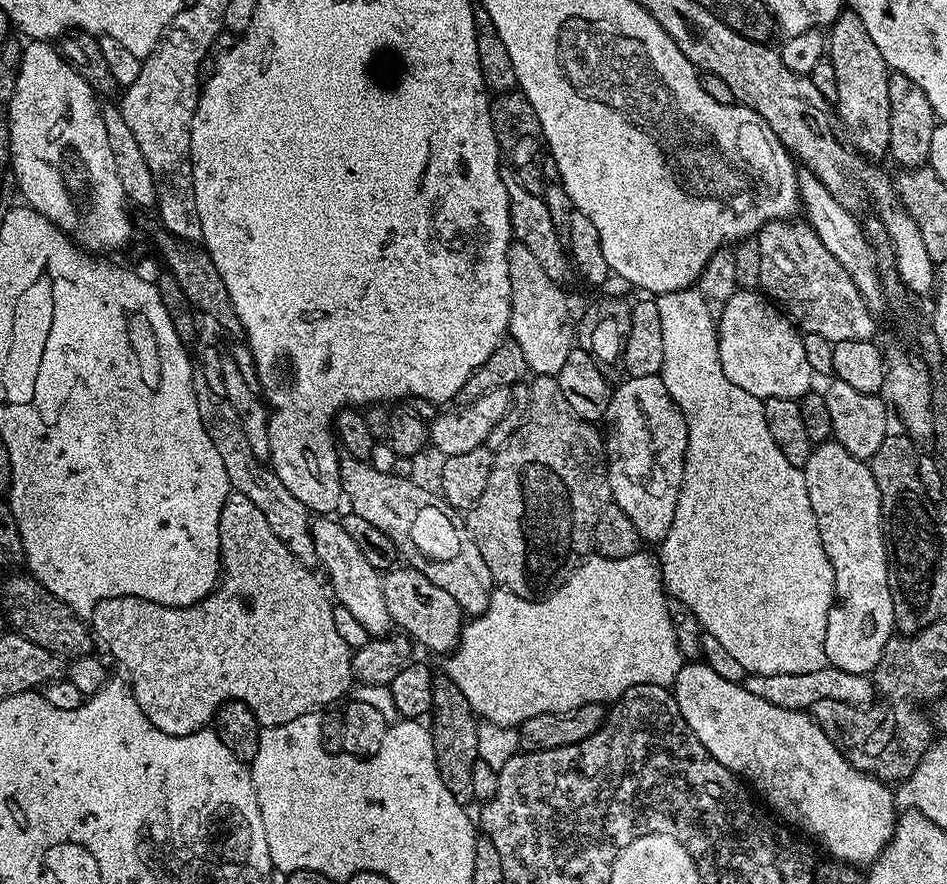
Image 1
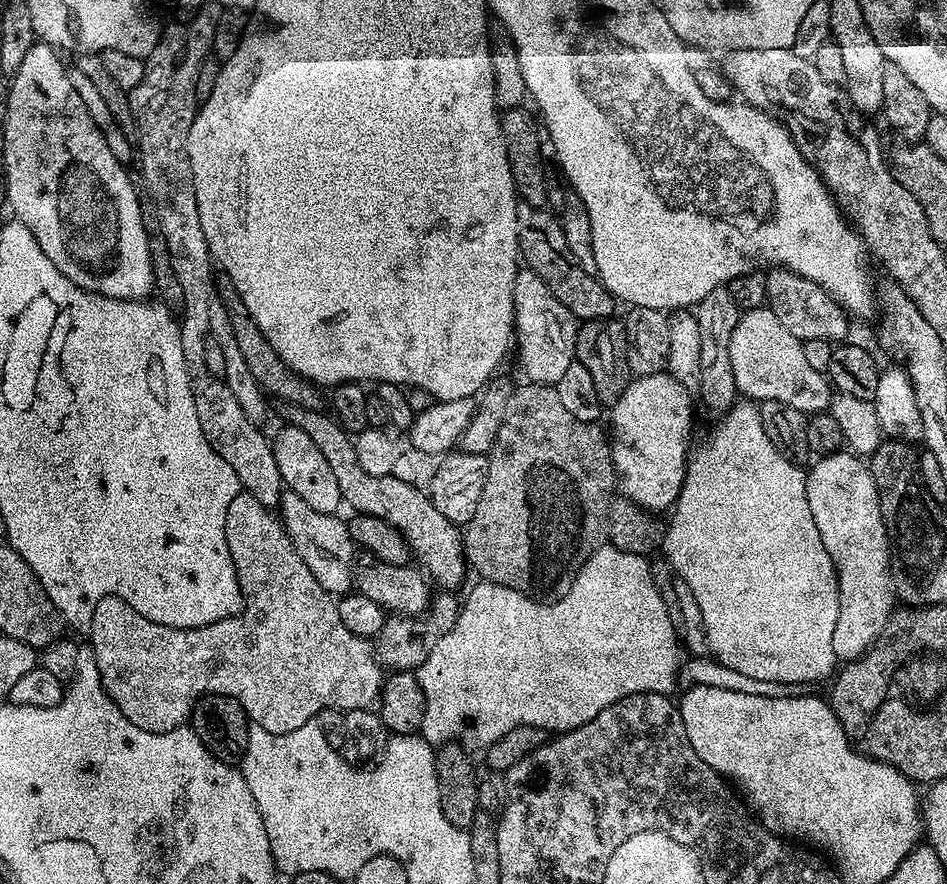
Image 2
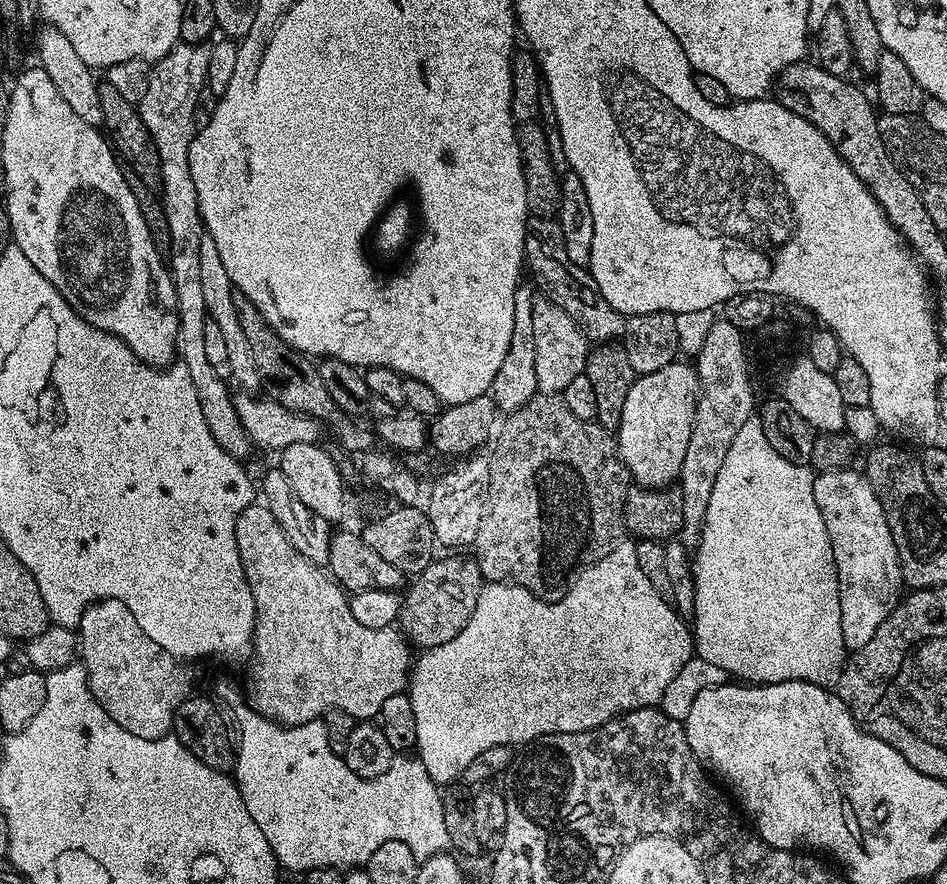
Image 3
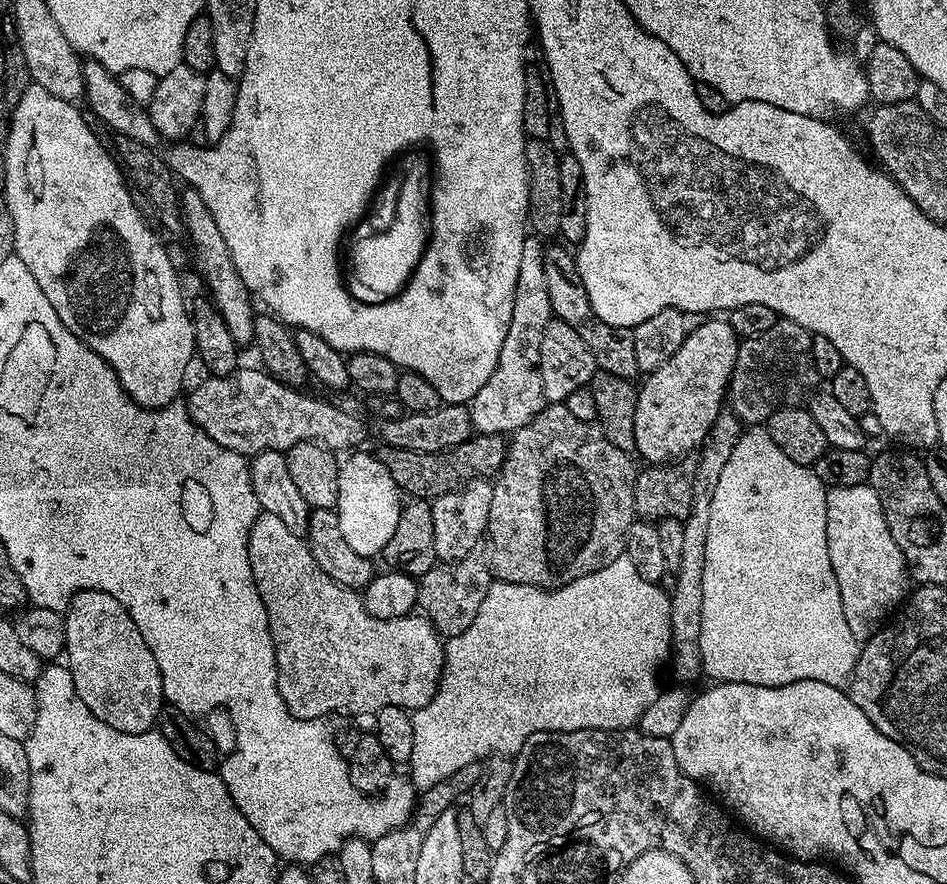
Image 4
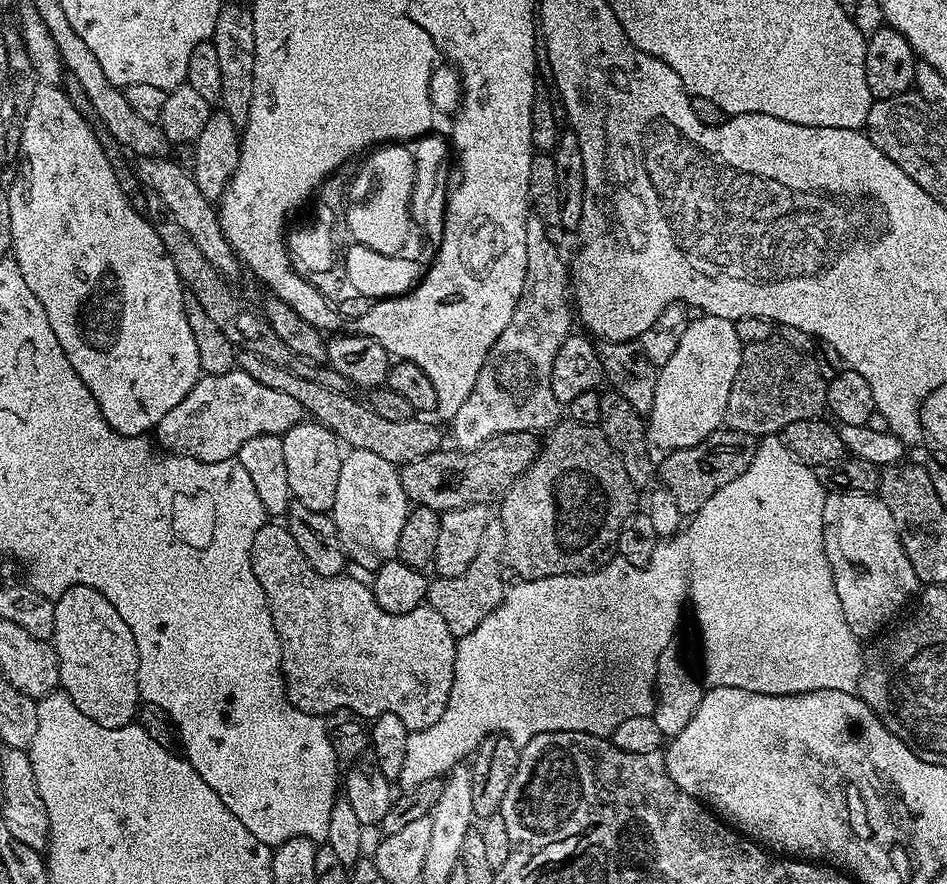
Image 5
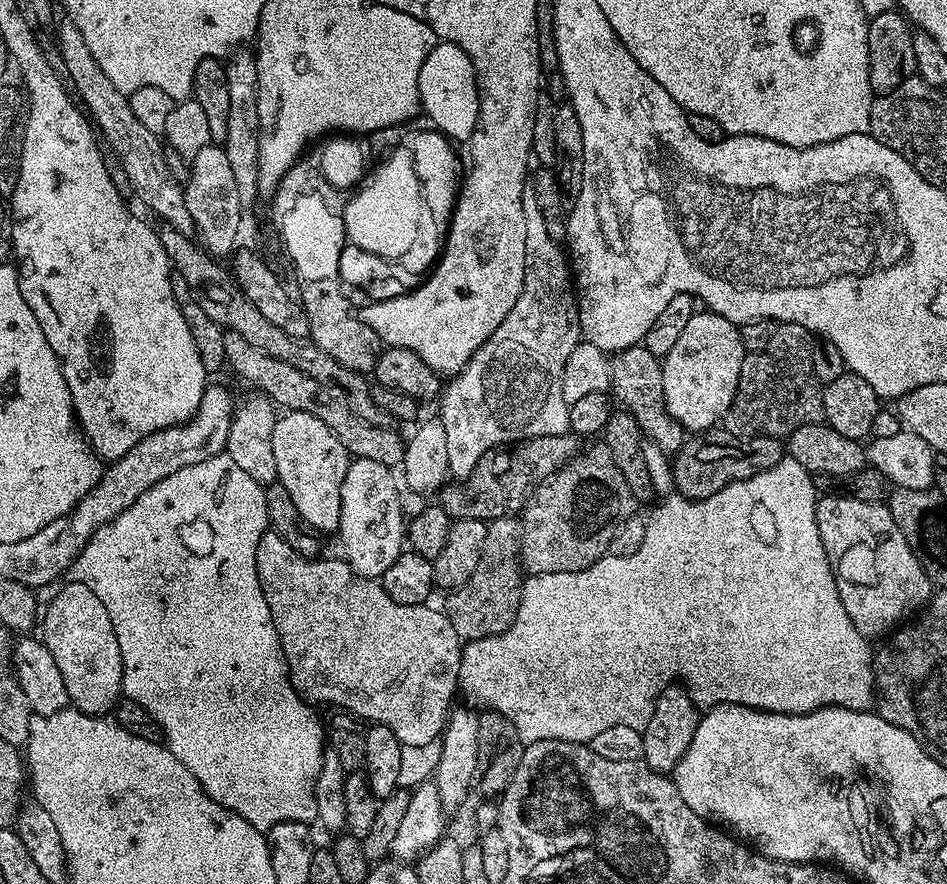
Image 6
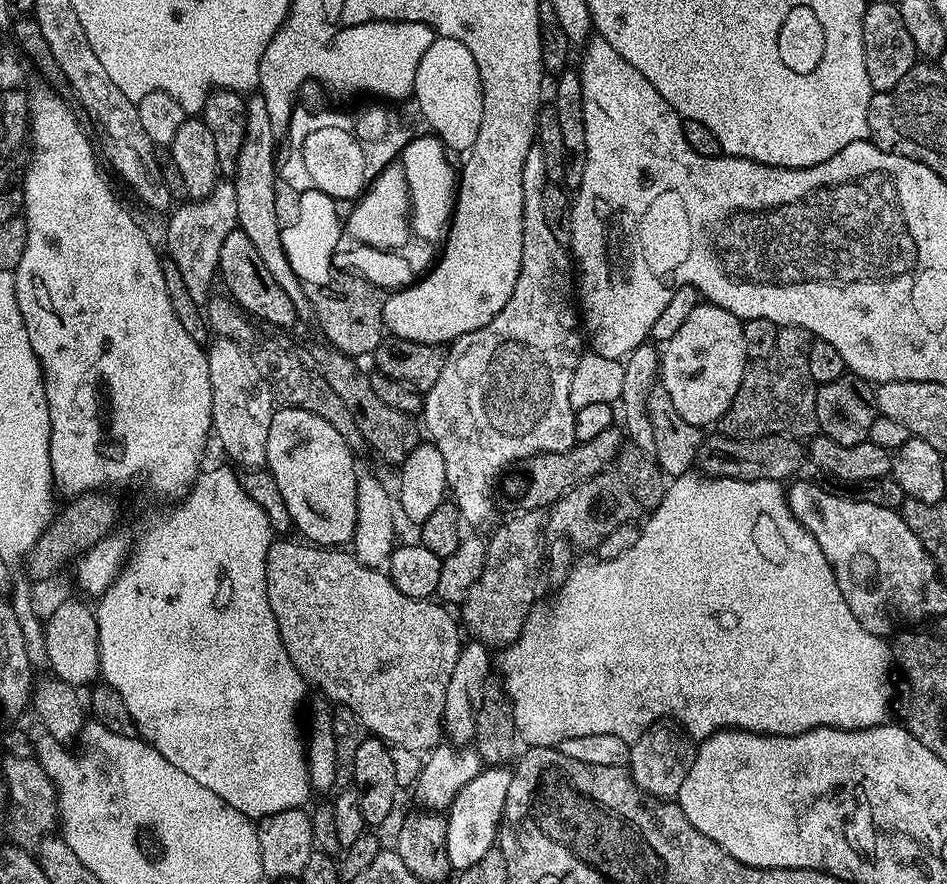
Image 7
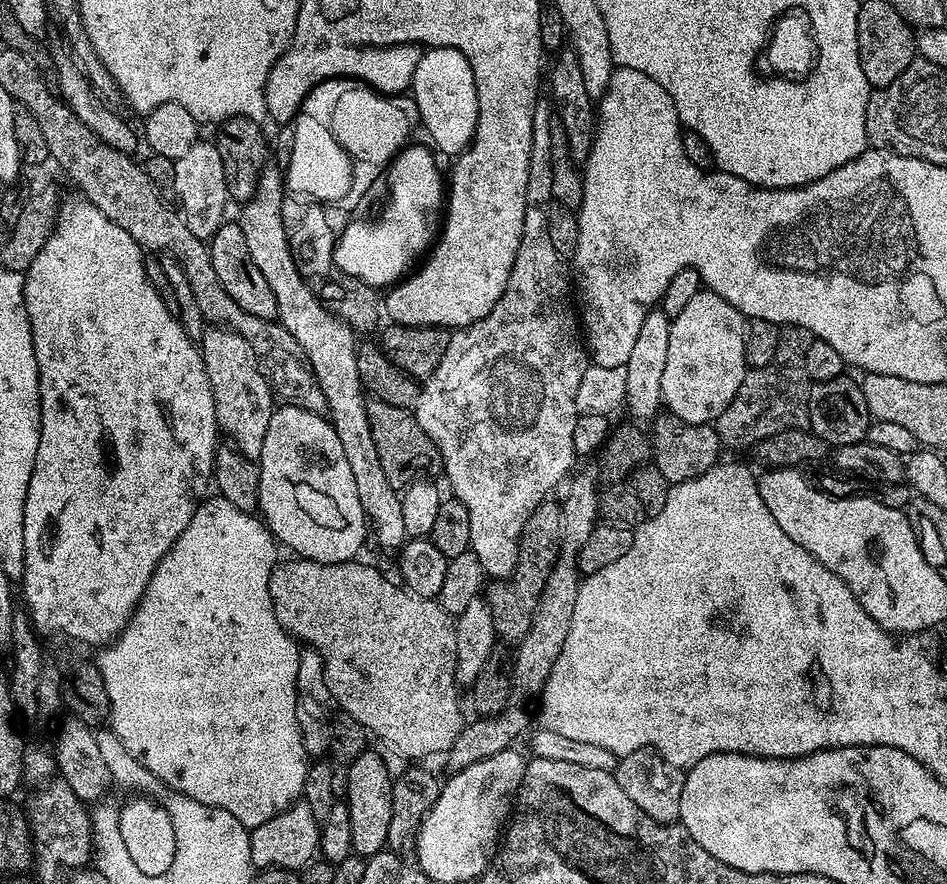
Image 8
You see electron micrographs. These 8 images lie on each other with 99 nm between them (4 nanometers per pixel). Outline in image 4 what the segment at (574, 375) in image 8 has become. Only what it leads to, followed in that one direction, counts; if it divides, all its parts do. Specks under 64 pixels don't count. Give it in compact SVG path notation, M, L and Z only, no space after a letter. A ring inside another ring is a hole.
M536 238L525 239L522 246L522 262L516 264L518 286L514 286L514 310L510 318L510 330L506 330L506 338L502 342L502 354L498 354L498 366L494 366L494 374L486 378L486 386L482 386L482 390L478 390L478 394L474 394L470 402L472 426L477 433L495 436L511 434L524 426L526 422L533 420L546 407L540 373L540 351L542 350L542 334L554 317L550 306L550 290L546 290L544 250L545 245Z

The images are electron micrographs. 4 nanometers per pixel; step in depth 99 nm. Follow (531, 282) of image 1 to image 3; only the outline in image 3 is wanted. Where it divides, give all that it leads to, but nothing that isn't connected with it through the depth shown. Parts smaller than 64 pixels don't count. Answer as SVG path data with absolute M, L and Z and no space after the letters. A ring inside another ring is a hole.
M546 298L533 303L534 314L534 378L536 391L541 396L560 396L570 386L573 378L584 375L588 361L590 341L584 332L557 304L551 304Z

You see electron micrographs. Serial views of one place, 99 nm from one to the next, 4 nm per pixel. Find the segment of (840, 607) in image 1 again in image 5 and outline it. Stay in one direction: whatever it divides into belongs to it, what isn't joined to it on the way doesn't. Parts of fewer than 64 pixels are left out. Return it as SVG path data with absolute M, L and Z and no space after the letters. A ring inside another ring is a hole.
M829 491L824 497L822 526L826 558L834 574L834 590L838 590L842 614L846 614L846 626L858 638L875 637L885 627L883 624L912 595L913 599L921 587L894 526L894 514L890 514L879 495Z

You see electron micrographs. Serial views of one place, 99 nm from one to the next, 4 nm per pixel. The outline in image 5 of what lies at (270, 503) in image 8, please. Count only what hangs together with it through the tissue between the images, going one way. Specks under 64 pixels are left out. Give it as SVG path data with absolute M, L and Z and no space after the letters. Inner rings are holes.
M315 422L295 424L282 437L282 455L286 461L286 482L295 503L310 506L315 512L331 513L342 467L342 444L333 432L322 430Z

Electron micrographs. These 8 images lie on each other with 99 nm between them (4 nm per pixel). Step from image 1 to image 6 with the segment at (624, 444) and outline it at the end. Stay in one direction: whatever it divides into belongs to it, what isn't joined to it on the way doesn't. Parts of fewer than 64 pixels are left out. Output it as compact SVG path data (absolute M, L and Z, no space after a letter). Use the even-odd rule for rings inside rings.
M693 311L690 322L682 330L670 354L662 357L662 386L666 410L689 433L703 434L723 421L738 386L745 358L742 338L737 325L717 312Z

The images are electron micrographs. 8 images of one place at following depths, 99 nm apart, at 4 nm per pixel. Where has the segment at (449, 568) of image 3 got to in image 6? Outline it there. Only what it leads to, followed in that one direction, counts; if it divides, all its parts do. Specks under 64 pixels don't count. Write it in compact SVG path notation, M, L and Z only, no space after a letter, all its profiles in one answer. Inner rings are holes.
M503 516L488 524L486 542L478 570L463 586L455 589L448 600L446 615L461 641L467 642L497 636L514 622L520 605L522 587L520 563L520 521L516 516Z

